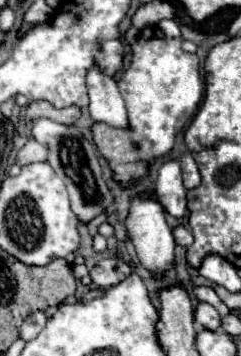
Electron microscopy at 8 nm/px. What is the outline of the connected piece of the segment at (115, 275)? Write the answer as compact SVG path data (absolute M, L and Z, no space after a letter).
M107 257L107 259L101 259L91 271L89 271L93 283L101 289L107 289L111 285L117 285L121 283L123 279L127 279L131 275L131 267L117 259L117 257Z

